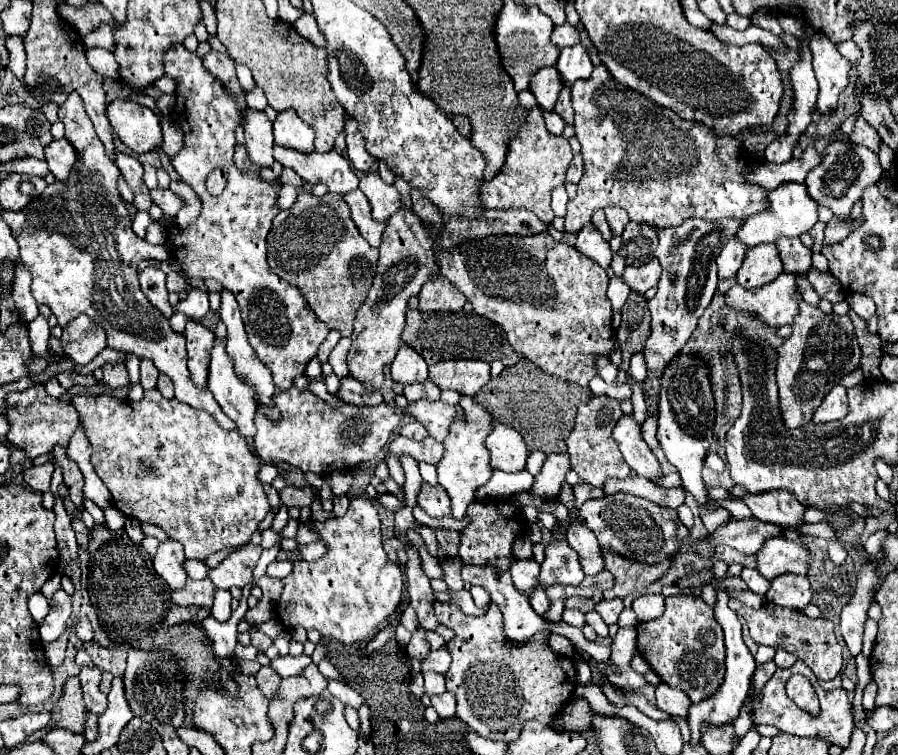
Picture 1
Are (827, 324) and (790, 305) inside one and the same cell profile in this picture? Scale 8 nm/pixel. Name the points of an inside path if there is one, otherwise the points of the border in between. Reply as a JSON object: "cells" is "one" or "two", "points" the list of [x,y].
{"cells":"two","points":[[791,324],[794,322],[794,319],[800,314],[800,307],[803,302]]}

